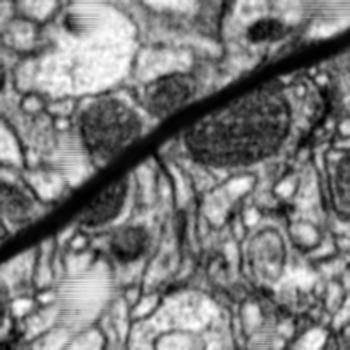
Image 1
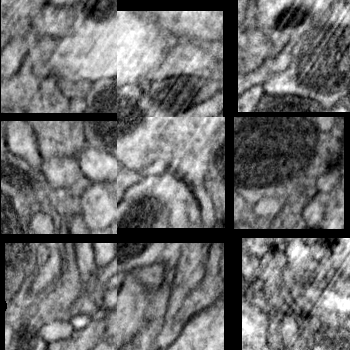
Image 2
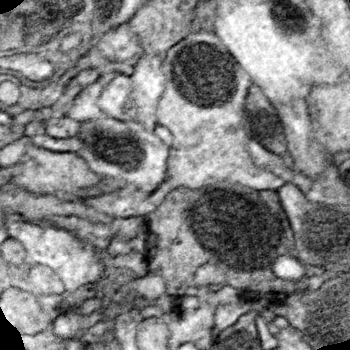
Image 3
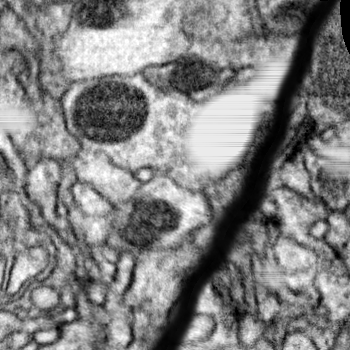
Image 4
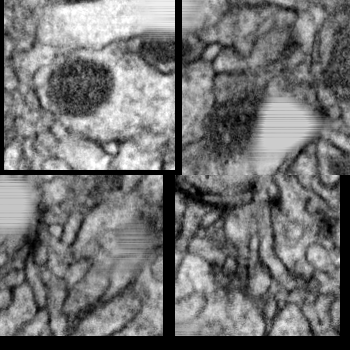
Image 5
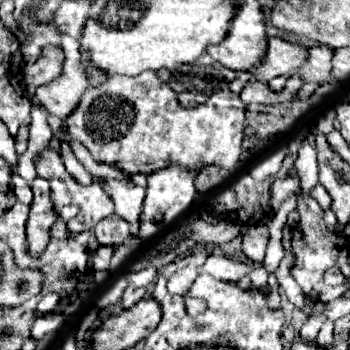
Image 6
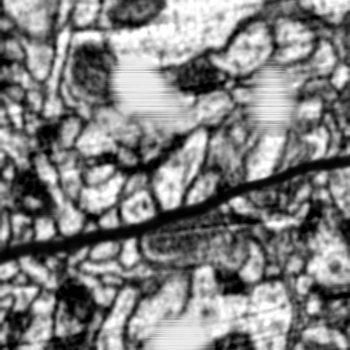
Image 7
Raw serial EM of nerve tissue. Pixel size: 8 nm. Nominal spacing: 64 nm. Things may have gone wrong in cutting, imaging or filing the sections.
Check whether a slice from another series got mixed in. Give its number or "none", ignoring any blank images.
none

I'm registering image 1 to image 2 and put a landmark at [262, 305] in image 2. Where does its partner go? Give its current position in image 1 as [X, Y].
[225, 284]

